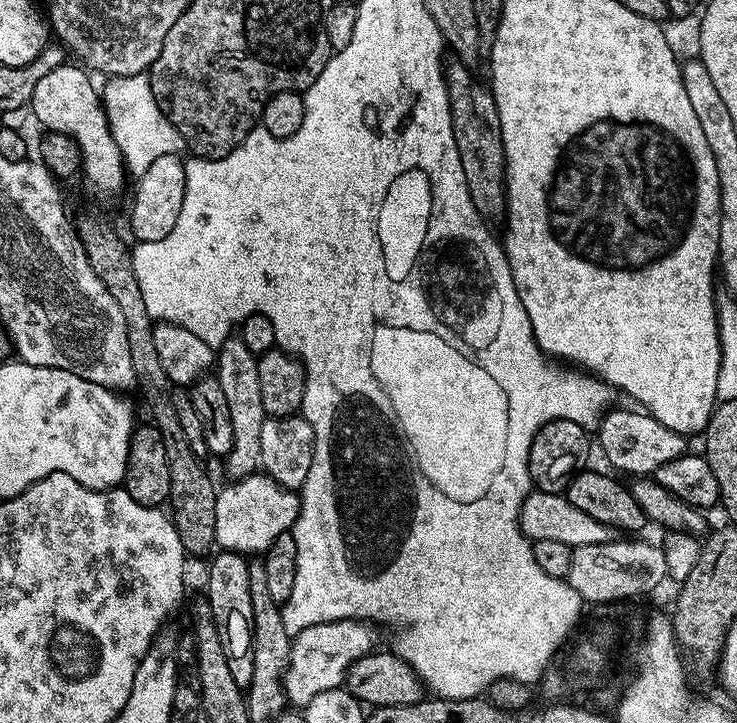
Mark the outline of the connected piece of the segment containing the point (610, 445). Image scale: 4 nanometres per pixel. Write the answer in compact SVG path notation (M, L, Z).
M609 411L600 421L598 435L600 435L601 450L604 451L605 458L617 468L615 469L617 473L629 472L629 477L644 478L649 474L655 474L666 462L685 455L685 437L662 426L662 422L648 415L647 411L616 411Z

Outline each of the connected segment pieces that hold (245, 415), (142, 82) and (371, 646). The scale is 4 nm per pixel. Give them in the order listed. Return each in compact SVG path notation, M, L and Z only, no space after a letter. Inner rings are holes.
M233 334L215 353L214 372L216 381L222 386L222 394L226 394L226 402L230 402L230 423L234 425L234 446L230 446L226 457L228 472L232 475L229 477L251 476L260 468L262 422L266 419L262 406L262 389L258 387L257 353L252 352L250 346L240 340L239 335Z
M147 75L113 76L105 79L102 84L104 112L108 116L110 134L118 146L124 159L127 175L138 178L146 174L146 169L158 158L166 154L180 154L186 145L182 134L162 114L158 102L154 98L154 90L148 85Z
M335 620L315 624L295 633L283 679L287 703L303 706L310 702L310 698L322 694L322 690L341 687L348 679L348 667L358 658L369 656L377 647L376 632L377 625L367 620Z

